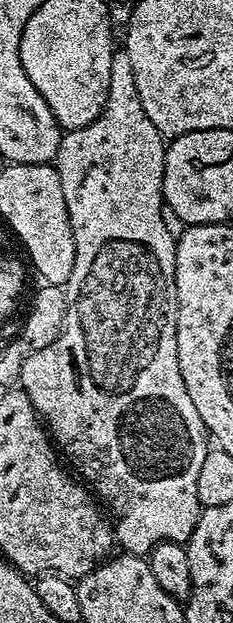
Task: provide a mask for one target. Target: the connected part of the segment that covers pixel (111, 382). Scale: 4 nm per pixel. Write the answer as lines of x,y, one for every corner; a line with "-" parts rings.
116,48
109,75
109,95
103,104
103,110
99,113
99,118
80,129
66,130
57,147
57,155
53,162
57,175
61,179
61,195
65,195
65,207
69,211
71,230
75,240
73,271
65,286
68,298
73,300
67,307
63,333
55,342
49,344
49,347
29,354
24,360
24,366
21,367
18,382
23,392
29,395
52,442
61,450
70,468
98,494
102,504
108,510
111,508
115,512
113,521
118,548
121,547
120,550
136,555
150,554
151,548
154,545
160,545
162,541
185,543
191,538
193,527
197,527
197,519
201,512
197,499
197,474
201,471
201,463
205,463
205,455
209,448
209,434
203,425
201,415
197,415
197,407
193,407
193,399
189,399
189,391
185,391
185,379
181,379
181,367
177,363
177,307
179,306
175,286
177,238
169,235
169,227
165,227
165,219
161,219
161,211
165,204
163,164
166,154
163,134
157,131
157,127
153,127
153,123
149,123
149,115
145,115
145,107
141,107
141,99
137,95
137,79
133,79
133,67
126,48

